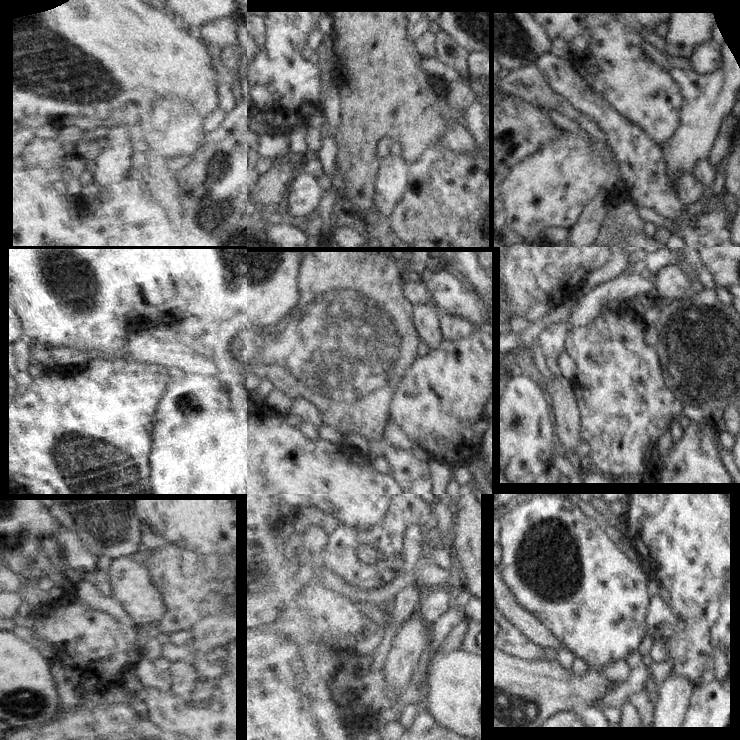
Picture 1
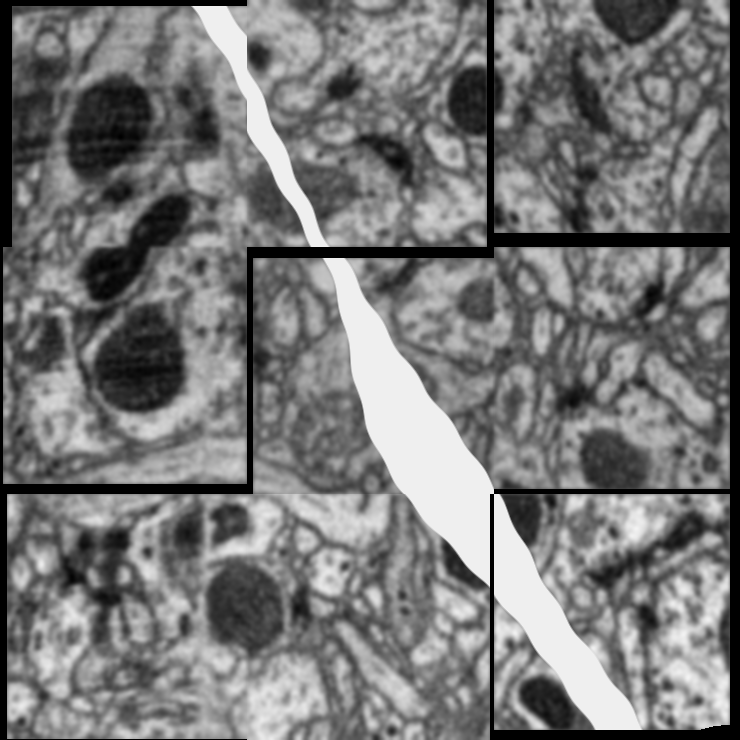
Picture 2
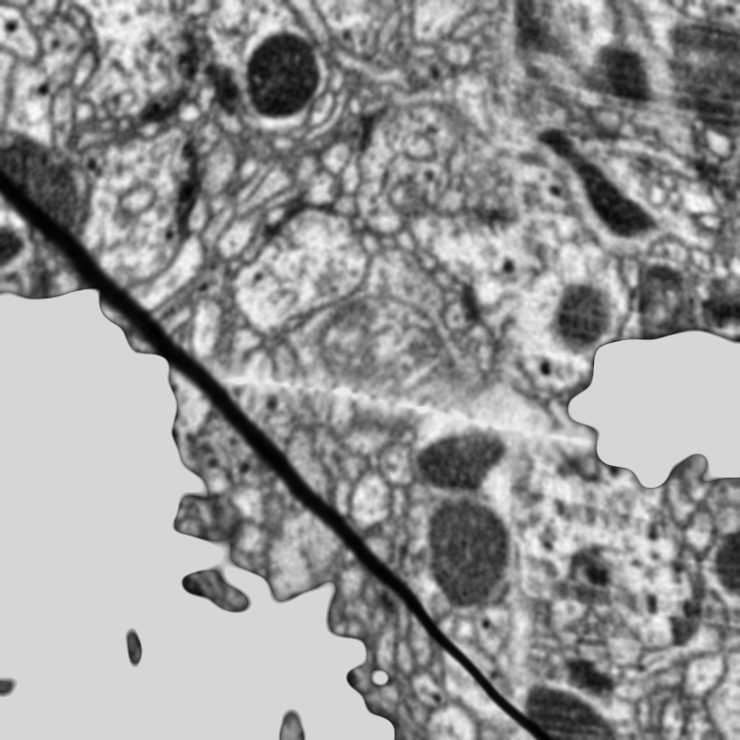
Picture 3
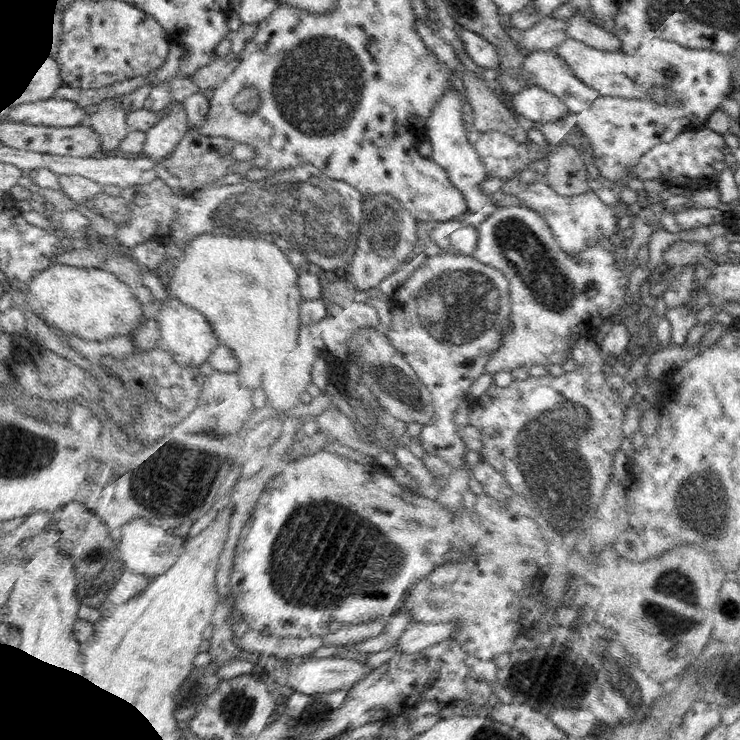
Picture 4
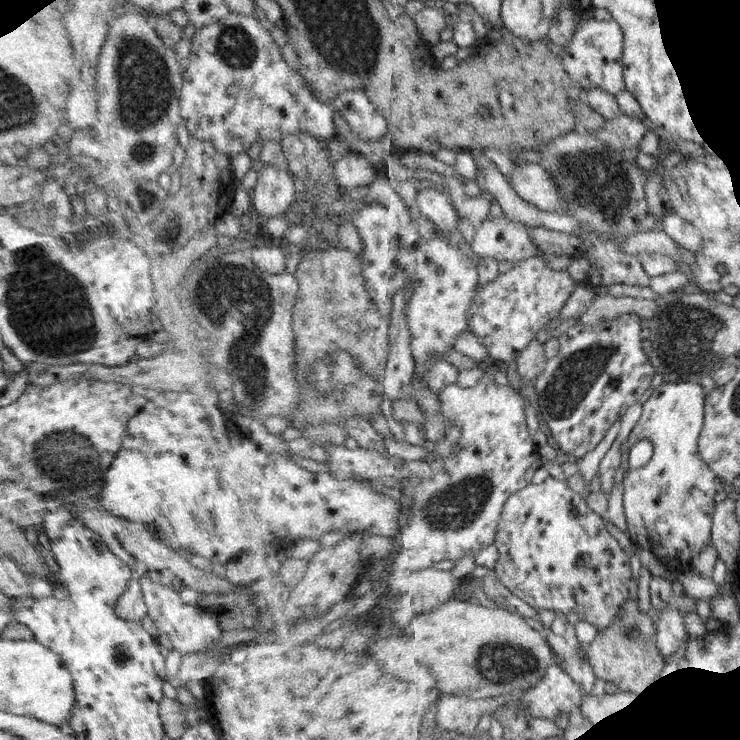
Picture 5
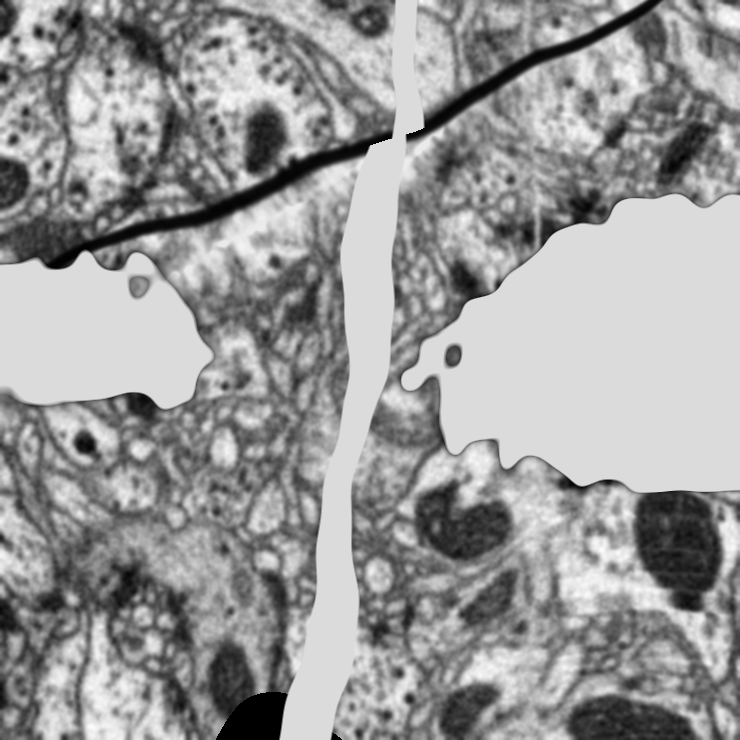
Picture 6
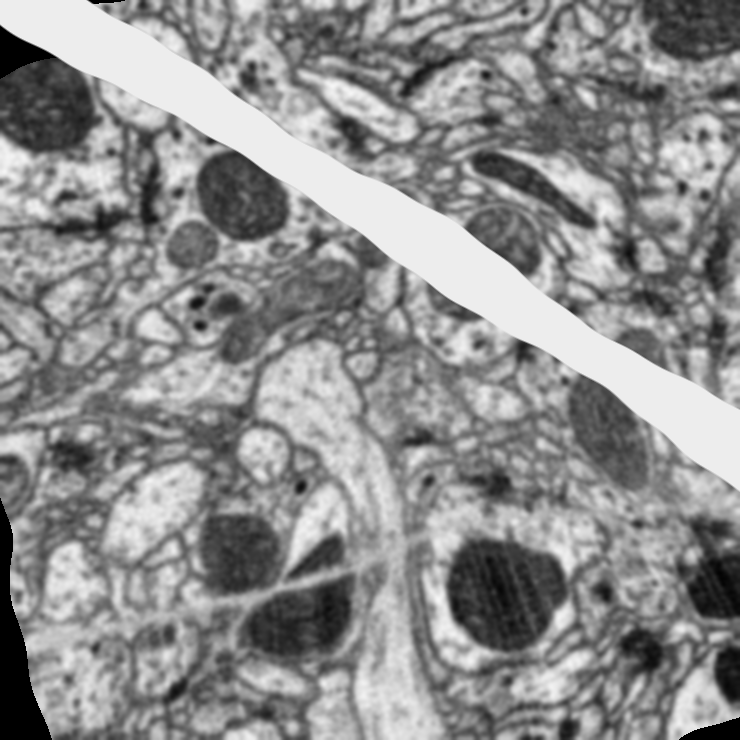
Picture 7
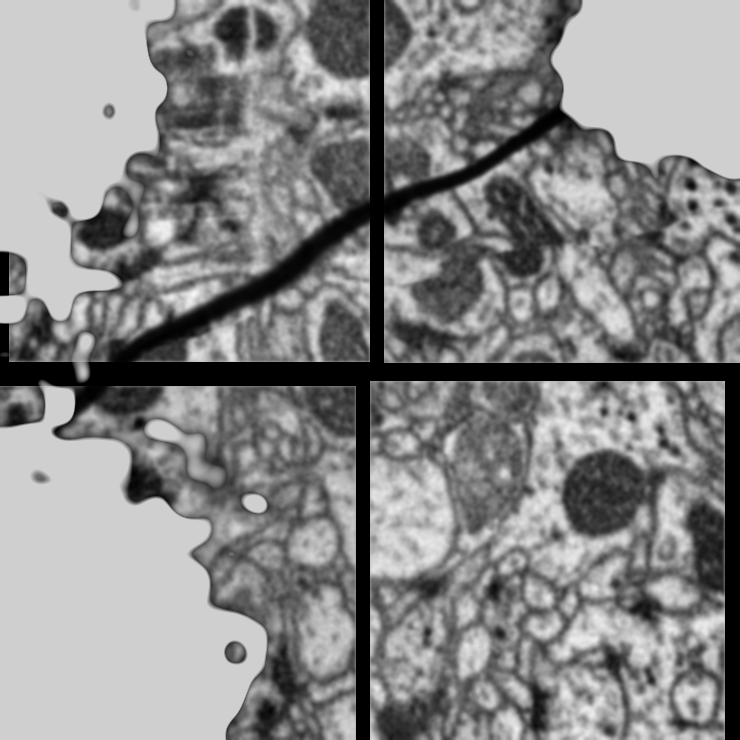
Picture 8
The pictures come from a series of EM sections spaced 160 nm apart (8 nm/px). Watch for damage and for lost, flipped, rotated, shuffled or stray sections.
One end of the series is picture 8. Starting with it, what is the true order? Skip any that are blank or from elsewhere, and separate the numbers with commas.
8, 4, 7, 2, 3, 1, 6, 5

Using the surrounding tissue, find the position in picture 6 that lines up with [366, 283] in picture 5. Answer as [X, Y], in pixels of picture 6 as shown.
[311, 460]

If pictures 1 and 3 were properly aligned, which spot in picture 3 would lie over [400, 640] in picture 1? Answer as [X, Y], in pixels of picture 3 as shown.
[422, 54]

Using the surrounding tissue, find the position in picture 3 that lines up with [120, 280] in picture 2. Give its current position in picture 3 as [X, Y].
[606, 231]

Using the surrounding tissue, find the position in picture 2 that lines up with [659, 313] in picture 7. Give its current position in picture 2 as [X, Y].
[397, 150]

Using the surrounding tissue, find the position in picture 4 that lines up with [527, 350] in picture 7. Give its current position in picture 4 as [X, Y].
[482, 390]

